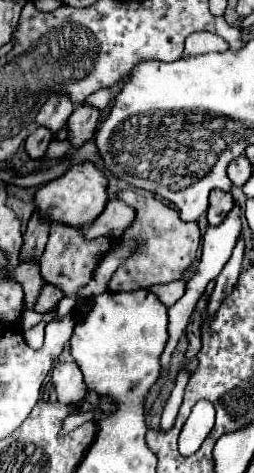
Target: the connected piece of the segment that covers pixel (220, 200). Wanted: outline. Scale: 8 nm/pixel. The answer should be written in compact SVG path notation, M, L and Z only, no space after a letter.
M212 190L210 194L210 208L208 208L208 222L210 226L218 226L234 208L234 198L230 192Z

